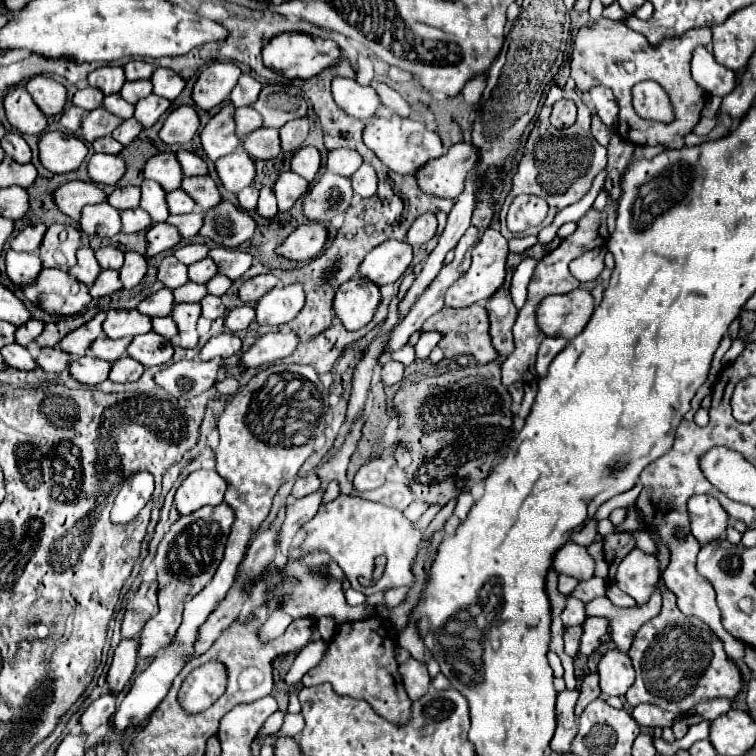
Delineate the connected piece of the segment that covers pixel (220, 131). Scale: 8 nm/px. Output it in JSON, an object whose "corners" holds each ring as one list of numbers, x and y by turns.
{"corners":[[223,106,219,110,219,114,215,114,207,126,203,128,203,132,199,134,201,138,201,146,207,154,209,160,217,160,221,156,227,156,231,152,235,152,239,148,239,138,235,134,235,124,233,124,233,112,235,108]]}

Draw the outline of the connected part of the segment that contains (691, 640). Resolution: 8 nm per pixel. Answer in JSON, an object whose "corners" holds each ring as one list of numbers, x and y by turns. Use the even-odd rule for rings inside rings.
{"corners":[[663,586,661,592,663,608,659,616,641,626,629,650,637,680,625,694,627,704,635,708,641,702,649,702,661,710,673,712,675,716,683,716,699,702,715,698,735,700,743,688,741,672,737,664,727,658,721,640,705,622,685,616,677,608,675,594,671,590]]}

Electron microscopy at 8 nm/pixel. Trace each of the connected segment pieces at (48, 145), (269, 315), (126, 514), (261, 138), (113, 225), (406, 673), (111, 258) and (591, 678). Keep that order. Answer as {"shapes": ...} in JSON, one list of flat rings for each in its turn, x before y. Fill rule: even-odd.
{"shapes":[[[45,132,39,140,39,160,55,174,77,170,87,156,87,146,65,132]],[[291,284,283,288,273,288,259,298,255,308,257,324,287,324,297,316,305,304,305,294,301,284]],[[135,472,133,476,129,476,115,498,111,522,113,524,131,522,149,502,151,494,153,494,153,476,149,472]],[[257,128,255,132,251,132,243,140,243,146,245,146,245,150,249,152,251,158,261,158,261,160,277,158,277,154,281,152,279,130,275,130,275,128]],[[101,202,101,204,85,206,81,210,79,226,81,226,81,232,89,236,111,238,121,230,121,216,109,202]],[[411,658,409,662,399,666,399,674,403,678,403,684,405,684,405,690,407,690,409,698,411,698,411,702,415,702,415,700,419,700,419,698,423,698,427,694,431,680,429,680,427,668,421,662]],[[113,246,95,250,95,258,97,258,97,262,99,262,101,268,113,268,113,270,119,270,121,264,123,264,123,252,121,252,119,248,113,248]],[[587,674,581,682,581,690,579,690,579,700,577,700,577,706,575,706,575,714,579,716,583,712,583,708,597,700,601,696,601,688,599,688,599,676,597,674]]]}

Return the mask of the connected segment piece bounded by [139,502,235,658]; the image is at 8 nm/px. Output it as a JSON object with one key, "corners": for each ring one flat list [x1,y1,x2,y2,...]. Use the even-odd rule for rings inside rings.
{"corners":[[221,502,219,506,203,506,197,512,181,516,171,524,169,532,157,546,157,556,153,560,157,568,157,598,159,614,153,616,139,634,139,658,151,658,173,640,179,624,183,606,195,594,199,594,207,582,213,578,225,550,225,542,231,530,235,514,231,506]]}

